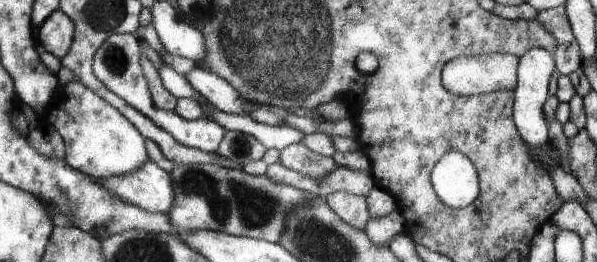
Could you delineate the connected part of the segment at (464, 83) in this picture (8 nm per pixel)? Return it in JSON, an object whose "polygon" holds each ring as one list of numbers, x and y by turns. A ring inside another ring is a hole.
{"polygon":[[512,53,459,55,444,64,441,71,443,86,454,95,479,96,493,91,515,90,518,80,519,57]]}

